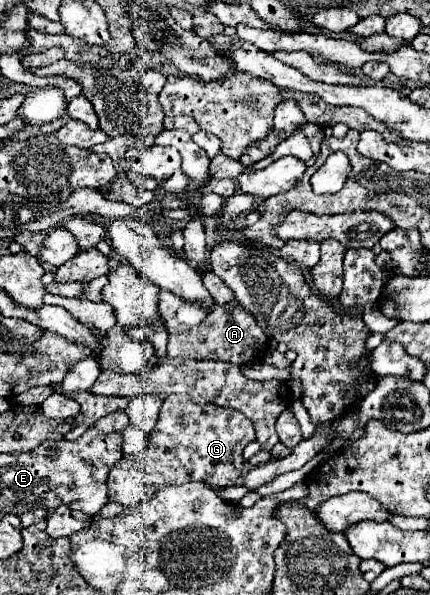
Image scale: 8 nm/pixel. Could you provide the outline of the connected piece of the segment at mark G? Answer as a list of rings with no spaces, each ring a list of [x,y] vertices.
[[[172,394],[162,402],[158,422],[142,454],[124,456],[108,476],[108,498],[122,506],[148,502],[160,488],[204,482],[212,490],[234,486],[244,470],[242,450],[254,440],[252,422],[232,408],[198,406],[188,394]]]

